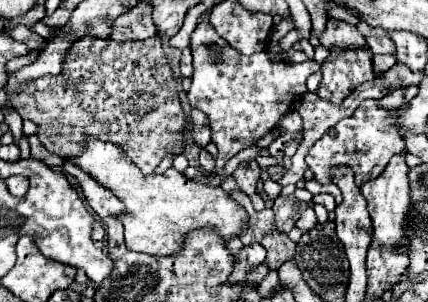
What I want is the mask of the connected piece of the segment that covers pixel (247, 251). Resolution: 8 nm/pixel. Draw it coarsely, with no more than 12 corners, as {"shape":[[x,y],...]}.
{"shape":[[252,242],[242,246],[232,270],[232,284],[244,282],[246,272],[262,264],[266,250]]}

